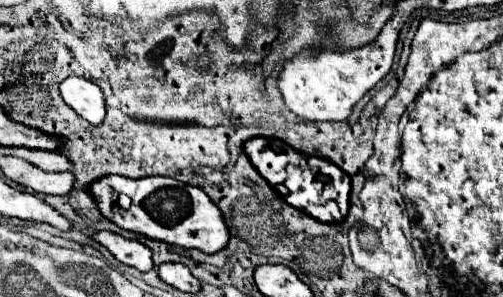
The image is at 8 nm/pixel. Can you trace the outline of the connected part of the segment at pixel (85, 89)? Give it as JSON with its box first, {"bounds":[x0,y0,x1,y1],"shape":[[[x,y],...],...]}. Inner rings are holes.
{"bounds":[60,77,106,125],"shape":[[[68,77],[60,83],[60,97],[92,125],[100,125],[106,115],[106,101],[98,85],[84,77]]]}

